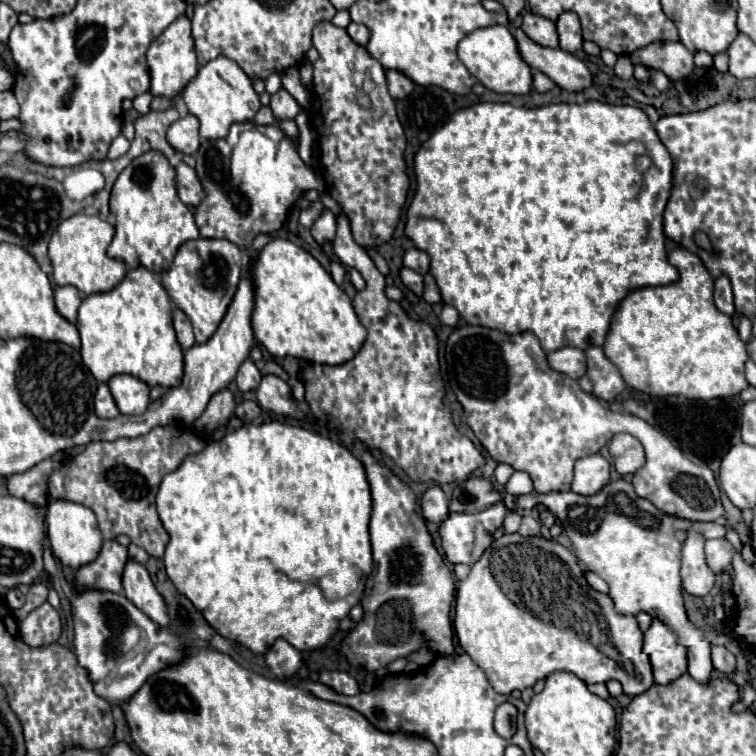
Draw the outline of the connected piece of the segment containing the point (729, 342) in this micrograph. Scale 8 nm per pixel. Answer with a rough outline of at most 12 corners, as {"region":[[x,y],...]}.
{"region":[[686,248],[636,288],[602,346],[630,388],[690,400],[748,388],[748,354]]}

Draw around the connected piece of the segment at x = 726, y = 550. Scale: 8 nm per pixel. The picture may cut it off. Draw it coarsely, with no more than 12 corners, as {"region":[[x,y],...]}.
{"region":[[726,538],[706,540],[712,572],[730,566],[736,548]]}

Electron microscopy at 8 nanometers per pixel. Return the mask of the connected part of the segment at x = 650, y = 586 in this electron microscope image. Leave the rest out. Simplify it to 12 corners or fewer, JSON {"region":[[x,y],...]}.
{"region":[[626,480],[536,494],[622,616],[648,612],[714,670],[688,620],[674,518]]}

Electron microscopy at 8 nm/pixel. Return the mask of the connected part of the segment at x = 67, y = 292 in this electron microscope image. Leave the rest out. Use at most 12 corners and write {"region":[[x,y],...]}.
{"region":[[74,286],[54,290],[58,312],[76,322],[80,292]]}

